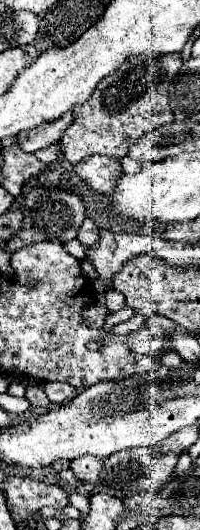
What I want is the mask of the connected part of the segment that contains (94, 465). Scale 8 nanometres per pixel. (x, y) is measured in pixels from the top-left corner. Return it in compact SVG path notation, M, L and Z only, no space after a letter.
M82 456L70 462L70 470L74 472L74 476L82 482L92 482L98 484L100 480L100 470L102 470L102 460L100 458L90 458L90 456Z

